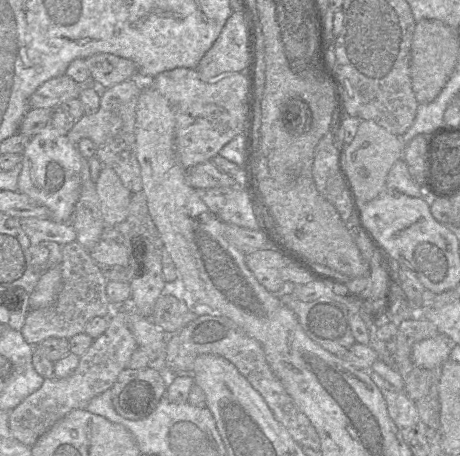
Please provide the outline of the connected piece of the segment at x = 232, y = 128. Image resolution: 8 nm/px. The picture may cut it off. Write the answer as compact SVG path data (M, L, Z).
M175 68L165 71L152 80L145 80L147 87L156 89L169 102L175 116L174 152L178 163L188 169L209 162L235 136L242 134L246 119L247 80L246 72L224 73L213 83L202 81L196 69Z

